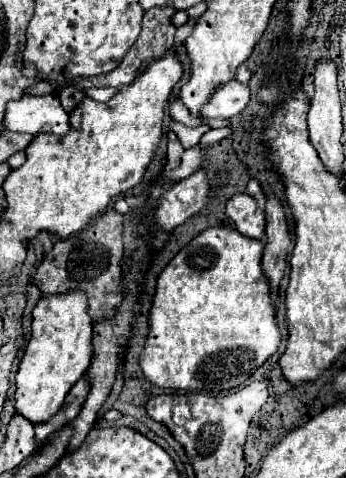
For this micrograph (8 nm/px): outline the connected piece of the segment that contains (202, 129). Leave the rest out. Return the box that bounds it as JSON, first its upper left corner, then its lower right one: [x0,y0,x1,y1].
[170,119,211,149]

